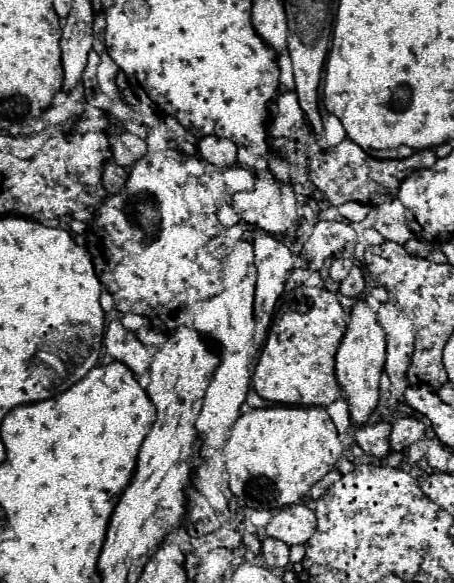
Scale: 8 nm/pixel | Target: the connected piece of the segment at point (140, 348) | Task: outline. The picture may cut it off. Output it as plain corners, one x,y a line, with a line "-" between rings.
111,324
107,334
105,334
105,352
117,360
127,364
135,374
143,374
149,364
149,352
145,346
135,340
131,332
127,332
121,324

